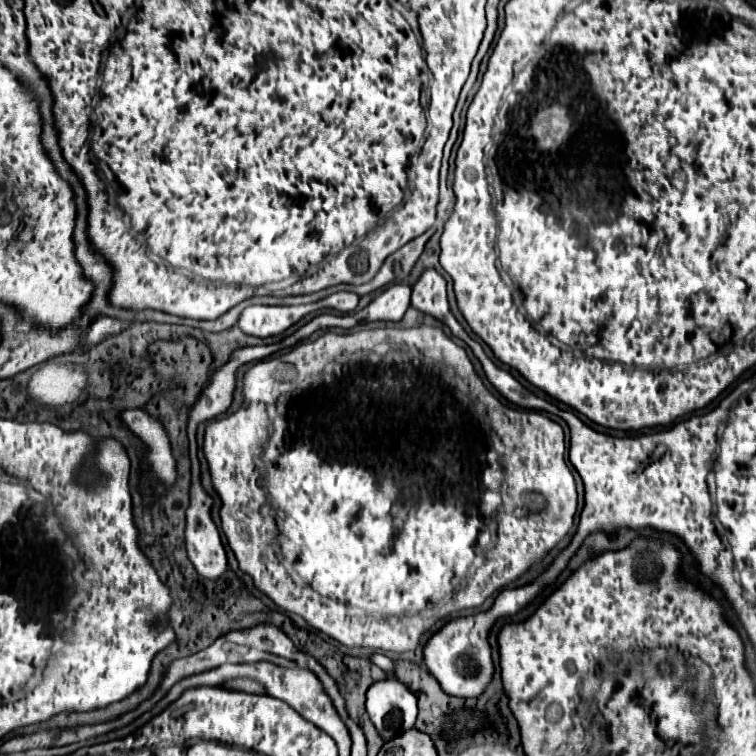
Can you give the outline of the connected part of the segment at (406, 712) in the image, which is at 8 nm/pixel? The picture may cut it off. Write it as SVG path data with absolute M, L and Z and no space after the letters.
M396 679L374 683L366 693L366 711L384 741L412 729L418 717L416 697Z

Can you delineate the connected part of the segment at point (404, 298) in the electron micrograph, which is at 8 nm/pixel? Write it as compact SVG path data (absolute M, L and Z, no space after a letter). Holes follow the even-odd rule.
M394 283L384 289L376 301L372 301L372 321L400 321L410 305L410 287L404 283ZM378 311L378 315L374 315Z

